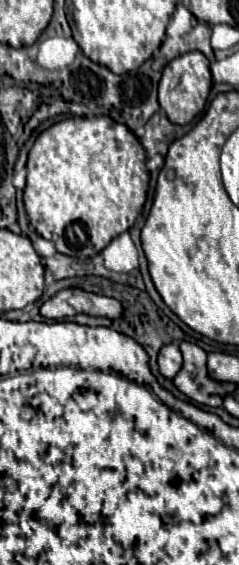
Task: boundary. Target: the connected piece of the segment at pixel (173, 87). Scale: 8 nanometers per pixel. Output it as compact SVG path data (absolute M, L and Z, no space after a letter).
M191 51L185 55L175 57L167 67L163 69L163 77L159 81L159 105L169 117L169 121L185 125L193 121L199 113L203 113L209 91L211 91L211 71L209 71L209 61L203 53Z

